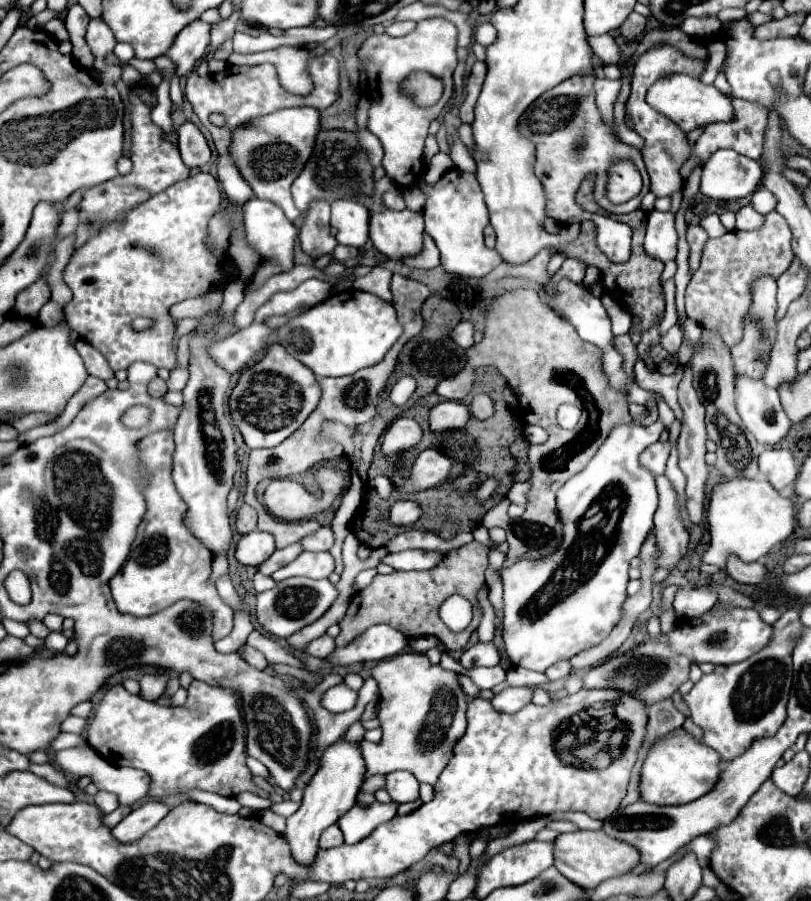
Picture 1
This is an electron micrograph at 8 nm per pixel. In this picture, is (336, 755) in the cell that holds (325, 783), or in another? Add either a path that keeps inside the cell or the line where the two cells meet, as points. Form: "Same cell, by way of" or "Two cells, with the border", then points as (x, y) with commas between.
Same cell, by way of (334, 769)

